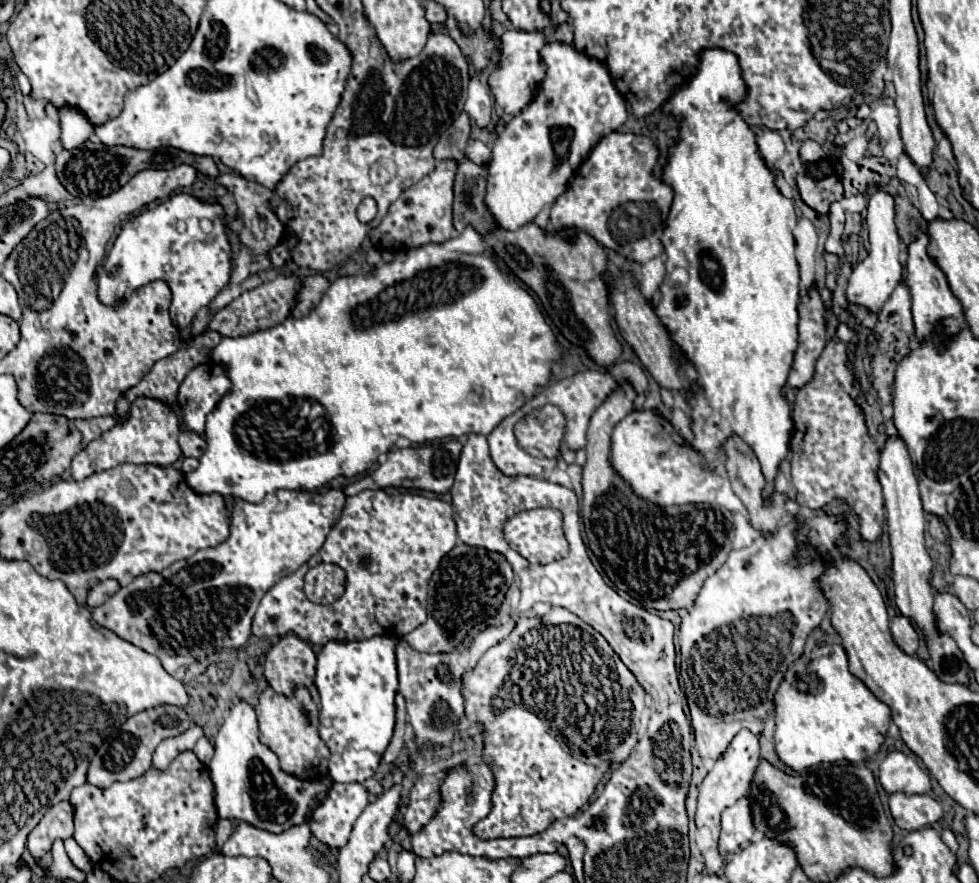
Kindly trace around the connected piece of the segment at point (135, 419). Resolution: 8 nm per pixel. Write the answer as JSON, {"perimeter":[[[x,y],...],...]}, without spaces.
{"perimeter":[[[137,397],[131,405],[127,421],[123,421],[121,425],[117,423],[113,429],[105,431],[99,439],[91,441],[81,453],[73,457],[71,475],[75,481],[83,481],[91,473],[105,471],[121,463],[137,463],[137,465],[153,463],[153,465],[167,467],[181,457],[181,447],[177,443],[177,437],[179,437],[177,413],[163,401],[149,399],[149,397]]]}

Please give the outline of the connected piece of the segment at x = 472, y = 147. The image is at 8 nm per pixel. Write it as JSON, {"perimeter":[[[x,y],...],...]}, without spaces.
{"perimeter":[[[473,141],[467,147],[467,157],[475,163],[477,161],[489,161],[491,159],[491,149],[483,141]]]}

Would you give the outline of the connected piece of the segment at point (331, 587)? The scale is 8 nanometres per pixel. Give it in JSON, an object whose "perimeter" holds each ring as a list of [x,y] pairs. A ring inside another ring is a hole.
{"perimeter":[[[319,563],[305,575],[305,595],[313,603],[333,603],[345,591],[345,571],[333,563]]]}

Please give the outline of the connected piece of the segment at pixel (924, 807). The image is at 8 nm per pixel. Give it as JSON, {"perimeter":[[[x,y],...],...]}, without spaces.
{"perimeter":[[[893,793],[889,797],[889,807],[895,823],[905,831],[917,831],[921,827],[933,825],[943,817],[941,805],[929,795],[903,795]]]}

